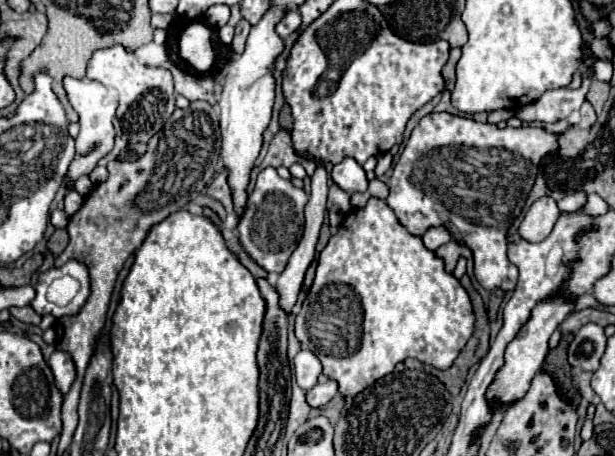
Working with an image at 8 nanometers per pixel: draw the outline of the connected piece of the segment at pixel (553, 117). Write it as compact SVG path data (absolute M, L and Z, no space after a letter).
M553 89L543 93L537 101L525 105L515 113L521 121L541 121L541 123L557 123L561 119L567 119L573 111L579 111L583 105L587 93L581 93L581 89Z

